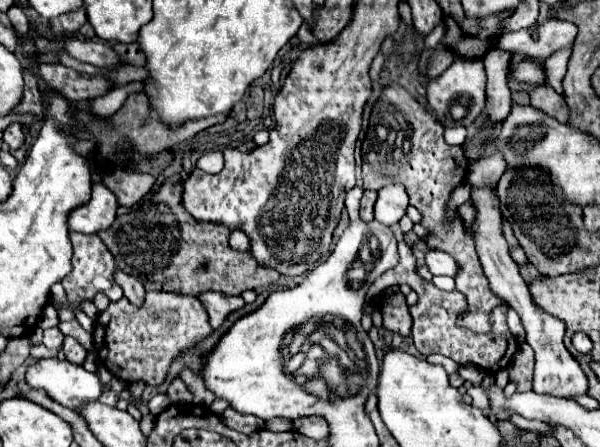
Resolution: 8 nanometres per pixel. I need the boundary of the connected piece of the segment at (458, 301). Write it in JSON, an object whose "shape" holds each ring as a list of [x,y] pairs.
{"shape":[[[398,242],[398,253],[400,256],[399,264],[391,270],[387,270],[379,280],[375,280],[371,284],[371,288],[367,290],[367,300],[375,298],[381,288],[389,288],[393,284],[409,284],[411,290],[417,292],[419,300],[415,306],[411,306],[411,316],[413,316],[413,342],[417,346],[417,350],[425,356],[439,352],[451,360],[455,360],[457,364],[475,364],[479,368],[483,368],[485,372],[499,372],[499,368],[507,368],[511,362],[511,356],[517,350],[517,340],[515,336],[509,332],[507,326],[507,304],[499,304],[499,308],[493,308],[493,330],[489,334],[475,334],[463,328],[455,326],[455,316],[465,308],[465,296],[459,294],[457,290],[435,290],[435,286],[431,282],[423,282],[423,278],[417,276],[416,259],[413,256],[411,247],[405,242]]]}

